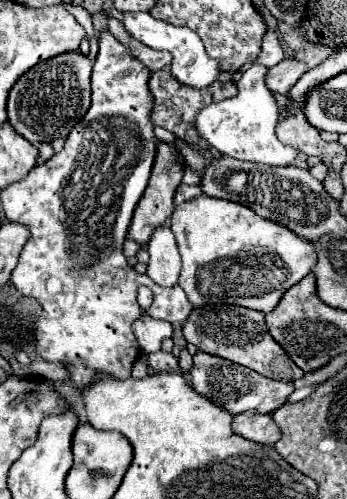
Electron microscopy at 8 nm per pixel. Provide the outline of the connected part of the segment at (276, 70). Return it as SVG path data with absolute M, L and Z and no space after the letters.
M286 58L280 64L276 64L274 68L268 70L266 76L266 84L272 92L278 94L288 94L290 88L296 84L296 80L300 80L300 76L308 70L308 66L300 60L294 58Z

